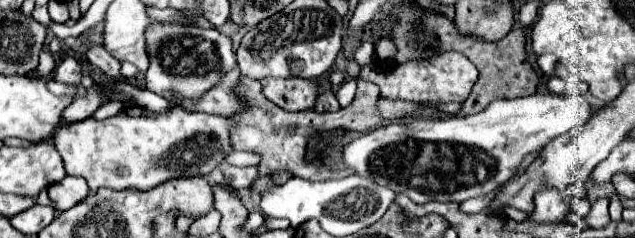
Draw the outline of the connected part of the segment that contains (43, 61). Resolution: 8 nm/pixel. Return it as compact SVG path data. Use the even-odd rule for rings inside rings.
M42 51L40 53L39 66L38 68L48 69L49 73L37 73L40 77L47 77L51 75L53 70L56 68L56 62L51 53Z

